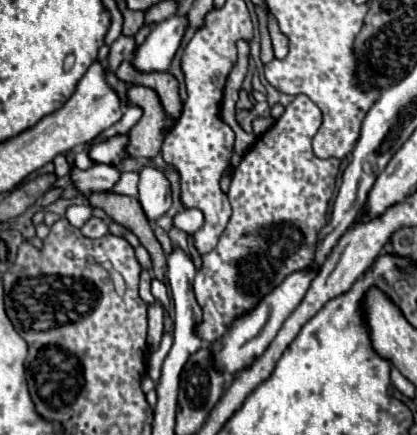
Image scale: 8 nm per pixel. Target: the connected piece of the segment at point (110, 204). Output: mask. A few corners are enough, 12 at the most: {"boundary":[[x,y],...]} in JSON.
{"boundary":[[90,193],[114,223],[130,229],[150,253],[154,277],[164,281],[166,257],[138,199]]}

